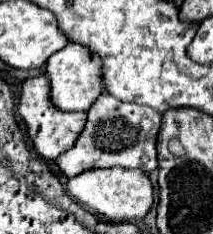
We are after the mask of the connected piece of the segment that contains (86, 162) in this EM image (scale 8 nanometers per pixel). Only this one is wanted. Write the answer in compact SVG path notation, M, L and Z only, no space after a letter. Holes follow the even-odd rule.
M101 95L87 111L87 125L77 139L77 145L57 157L57 167L63 175L75 177L95 167L127 167L151 173L157 169L157 131L161 129L161 113L151 107L123 103L111 95ZM141 121L159 125L155 131L145 131Z

